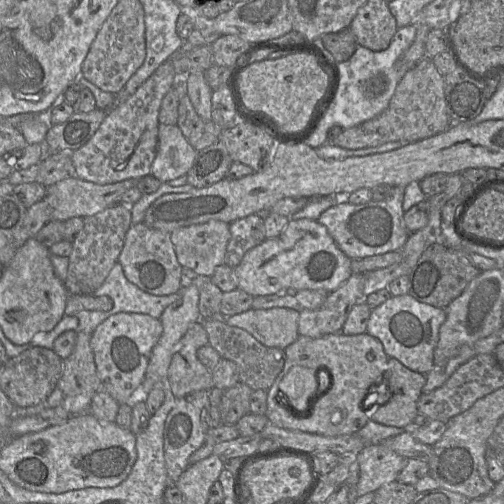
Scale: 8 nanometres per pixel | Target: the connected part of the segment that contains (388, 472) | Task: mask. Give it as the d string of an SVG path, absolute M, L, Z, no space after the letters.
M380 443L365 446L357 454L357 496L375 492L384 484L397 480L407 460Z

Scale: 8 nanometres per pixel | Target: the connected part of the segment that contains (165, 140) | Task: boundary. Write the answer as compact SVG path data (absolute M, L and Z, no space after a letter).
M159 124L158 128L158 148L151 166L151 175L167 183L187 175L197 151L177 125Z

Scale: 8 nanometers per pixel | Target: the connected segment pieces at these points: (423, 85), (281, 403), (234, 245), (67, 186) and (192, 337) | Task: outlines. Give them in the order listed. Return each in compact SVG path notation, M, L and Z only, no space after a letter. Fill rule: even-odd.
M423 58L402 77L388 107L382 113L357 126L343 129L335 139L327 142L350 150L393 141L412 143L444 132L449 126L444 76L436 69L432 59Z
M339 332L319 338L298 336L284 351L283 370L267 390L265 416L269 424L329 437L356 434L366 425L370 420L369 410L379 403L379 382L384 381L389 358L377 338L366 332L357 335ZM316 384L320 393L316 393ZM370 391L373 393L367 395L363 404L365 394Z
M251 214L237 219L229 224L229 230L230 240L223 264L233 269L248 250L266 239L263 214Z
M70 177L47 187L46 199L53 208L52 220L65 222L73 217L86 218L120 203L121 196L136 187L138 179L100 185Z
M203 321L191 325L172 356L167 382L176 399L181 399L196 391L213 388L212 373L198 360L197 351L208 344Z

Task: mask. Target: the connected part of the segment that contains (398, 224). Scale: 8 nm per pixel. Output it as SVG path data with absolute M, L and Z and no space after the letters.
M393 186L392 195L382 201L369 201L364 204L351 204L345 198L327 208L318 218L337 246L350 259L400 251L410 233L403 221L404 187Z

